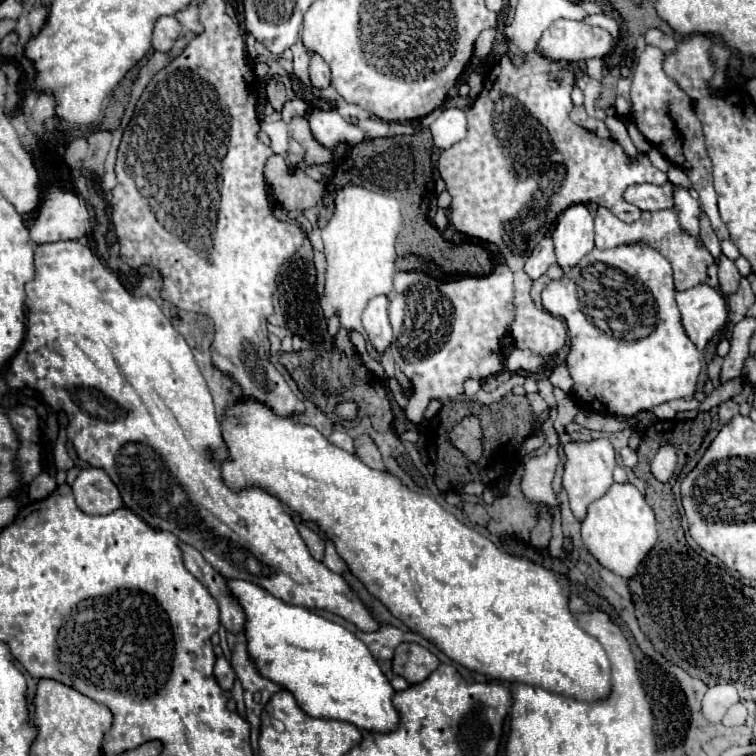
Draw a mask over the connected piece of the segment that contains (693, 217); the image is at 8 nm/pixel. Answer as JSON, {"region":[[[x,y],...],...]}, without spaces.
{"region":[[[676,187],[674,207],[676,207],[676,211],[680,211],[680,223],[684,223],[684,227],[688,227],[688,231],[696,231],[696,235],[698,235],[700,233],[700,229],[698,229],[700,203],[686,189]]]}

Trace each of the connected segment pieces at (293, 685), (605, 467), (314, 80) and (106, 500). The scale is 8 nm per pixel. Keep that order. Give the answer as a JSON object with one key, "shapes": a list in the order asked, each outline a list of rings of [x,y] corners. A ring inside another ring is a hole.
{"shapes":[[[[242,579],[228,583],[248,611],[248,651],[260,663],[260,673],[292,691],[308,715],[348,721],[358,729],[376,733],[398,729],[400,715],[392,703],[394,689],[368,647],[352,631],[314,615],[306,607],[288,605],[254,583]]],[[[594,439],[588,443],[568,443],[564,445],[564,453],[566,453],[566,469],[564,469],[564,489],[570,497],[570,509],[574,513],[576,519],[584,519],[586,517],[586,509],[592,501],[600,499],[602,495],[608,493],[612,481],[612,471],[616,467],[616,453],[614,447],[608,439]]],[[[312,55],[312,61],[310,61],[310,83],[316,89],[326,89],[330,85],[330,69],[324,63],[324,59],[320,59],[320,55]]],[[[82,469],[72,483],[72,493],[80,511],[88,515],[106,515],[120,509],[124,503],[116,485],[102,469]]]]}

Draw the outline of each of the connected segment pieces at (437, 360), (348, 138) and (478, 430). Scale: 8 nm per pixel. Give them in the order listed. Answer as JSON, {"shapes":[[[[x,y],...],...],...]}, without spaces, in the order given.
{"shapes":[[[[498,265],[494,267],[494,273],[486,275],[486,277],[464,277],[464,279],[458,279],[458,281],[448,281],[448,283],[440,283],[436,279],[430,279],[428,275],[422,275],[422,273],[396,273],[394,277],[394,297],[390,301],[390,325],[392,325],[392,331],[394,331],[394,337],[392,337],[392,345],[390,345],[390,351],[394,355],[394,361],[396,365],[402,369],[402,373],[410,379],[412,383],[412,395],[410,395],[410,401],[408,401],[408,407],[406,407],[406,417],[412,421],[412,423],[426,423],[424,419],[424,411],[428,407],[428,401],[430,399],[444,399],[444,397],[456,397],[460,395],[464,389],[462,389],[462,383],[466,379],[486,379],[488,375],[494,375],[498,373],[500,369],[504,369],[502,365],[502,359],[500,359],[500,337],[504,333],[508,333],[508,327],[512,323],[512,273],[508,271],[506,265]]],[[[312,111],[308,121],[314,139],[326,149],[334,149],[340,143],[356,145],[364,139],[364,131],[352,123],[346,123],[346,119],[342,119],[336,111]]],[[[464,417],[452,429],[452,445],[462,451],[462,455],[476,463],[482,457],[482,427],[476,417]]]]}

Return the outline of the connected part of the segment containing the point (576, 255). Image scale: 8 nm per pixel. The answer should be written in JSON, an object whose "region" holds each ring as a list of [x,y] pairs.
{"region":[[[584,204],[568,207],[556,221],[554,247],[562,269],[574,267],[594,249],[594,217]]]}

